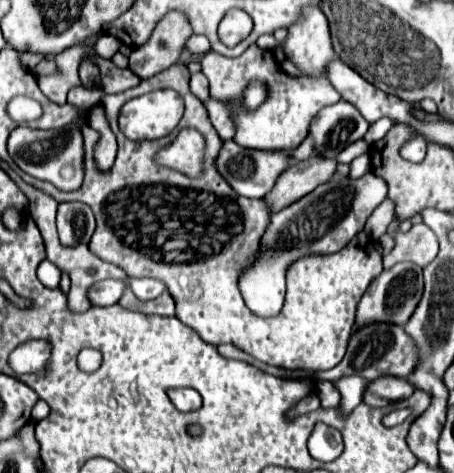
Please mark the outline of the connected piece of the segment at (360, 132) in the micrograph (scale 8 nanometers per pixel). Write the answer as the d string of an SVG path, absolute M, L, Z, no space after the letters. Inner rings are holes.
M340 99L324 107L310 125L310 137L316 143L316 153L322 157L336 157L344 147L364 137L370 123L348 101Z

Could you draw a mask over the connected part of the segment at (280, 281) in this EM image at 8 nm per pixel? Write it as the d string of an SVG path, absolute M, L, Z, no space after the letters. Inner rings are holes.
M372 171L360 179L334 177L332 181L316 187L306 197L290 207L278 211L264 235L262 249L254 267L240 277L240 291L246 307L258 317L274 317L284 305L284 271L300 255L308 253L334 253L348 245L366 225L372 211L386 199L388 183Z

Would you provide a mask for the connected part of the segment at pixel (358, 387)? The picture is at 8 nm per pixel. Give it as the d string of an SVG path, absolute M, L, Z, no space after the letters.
M348 375L348 377L342 377L336 381L336 387L340 389L342 393L342 401L340 401L340 407L342 407L342 413L350 413L356 405L362 403L362 397L364 397L364 389L366 389L366 381L364 377L356 377L356 375Z

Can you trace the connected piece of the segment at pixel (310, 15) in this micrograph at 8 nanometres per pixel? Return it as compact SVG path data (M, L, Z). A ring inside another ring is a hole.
M304 7L296 23L288 27L288 35L282 41L284 55L294 61L308 77L324 73L328 61L336 59L330 41L330 29L320 7Z

